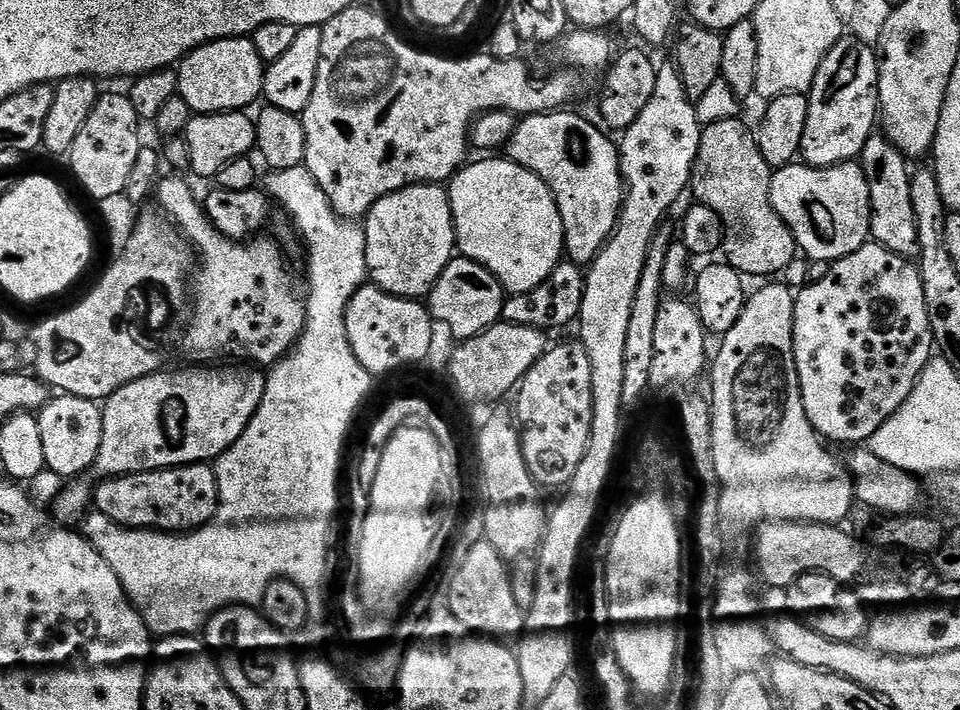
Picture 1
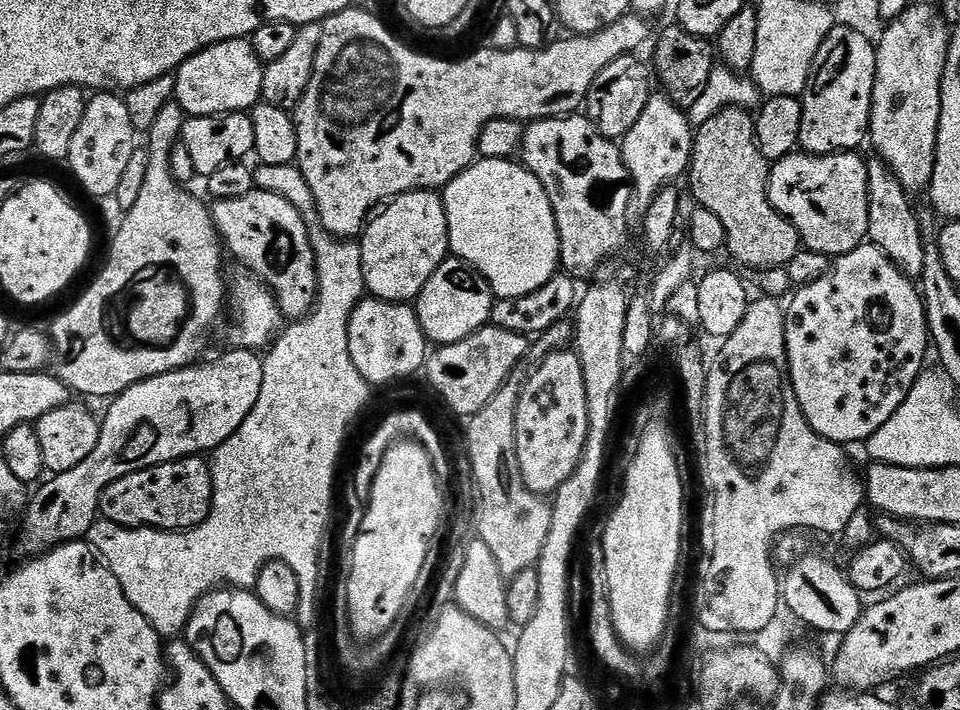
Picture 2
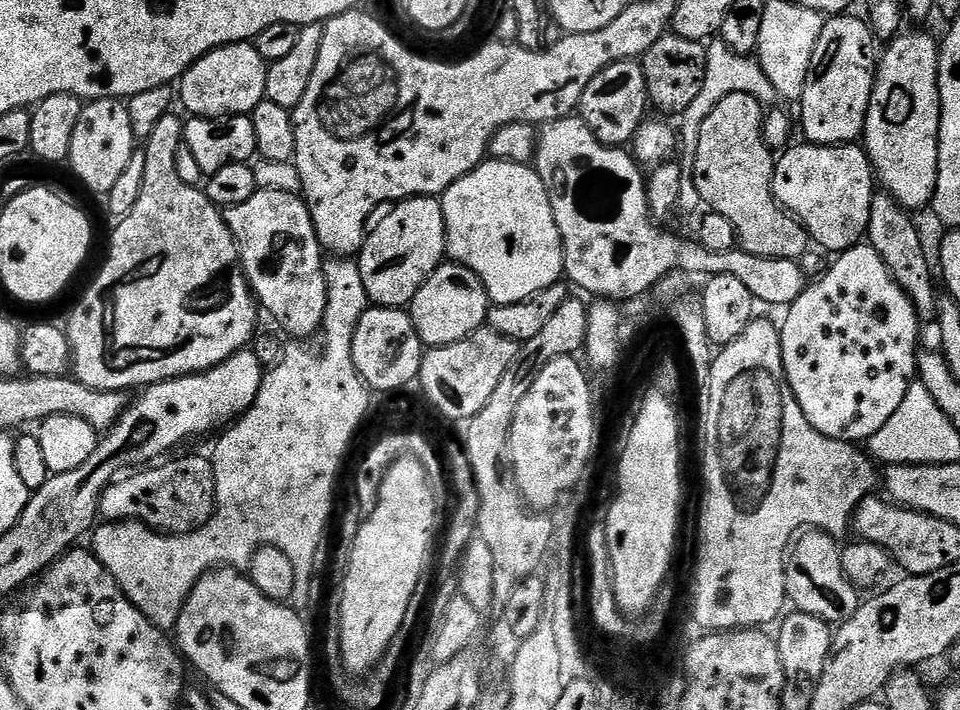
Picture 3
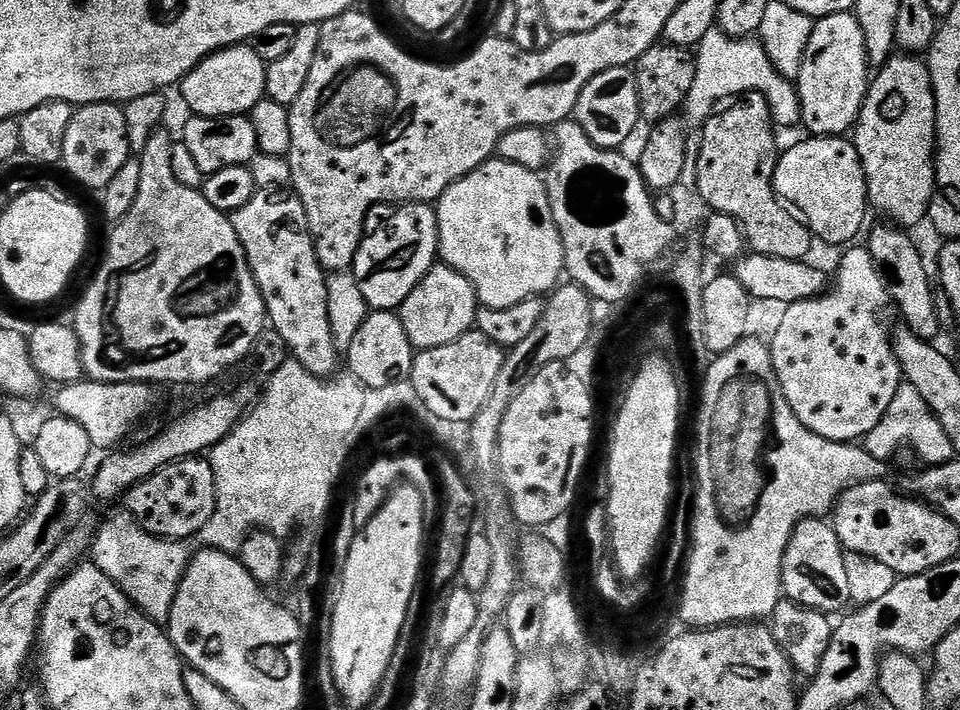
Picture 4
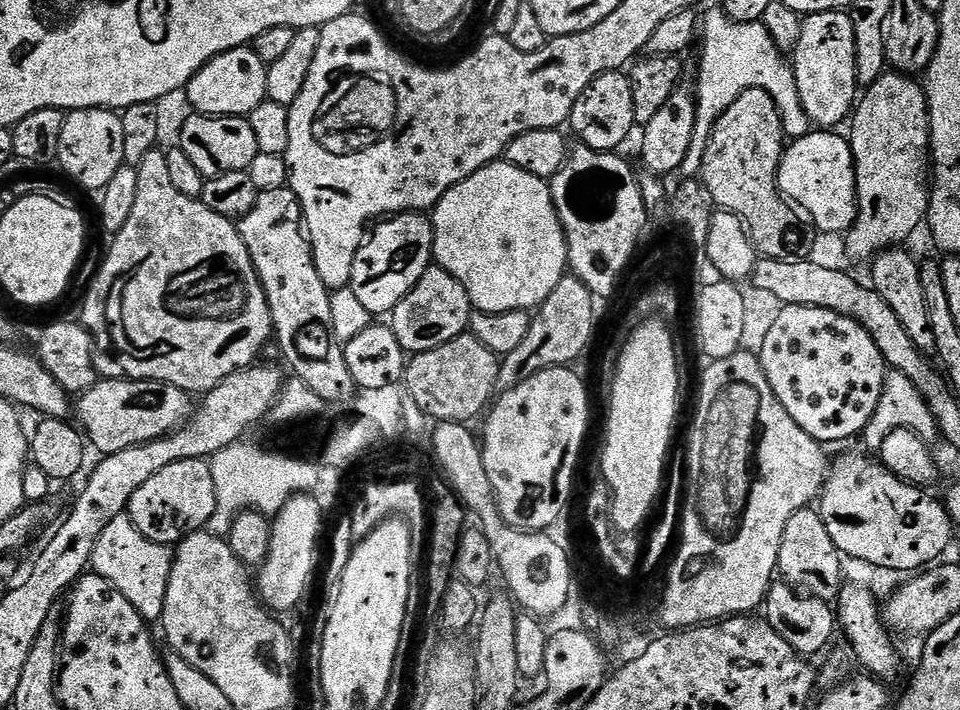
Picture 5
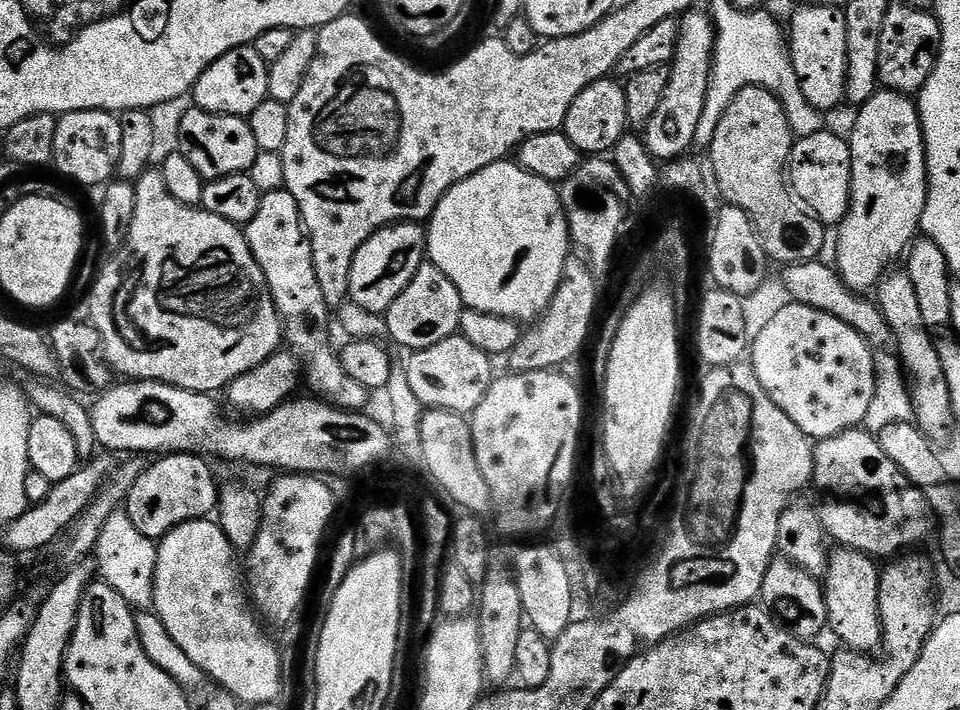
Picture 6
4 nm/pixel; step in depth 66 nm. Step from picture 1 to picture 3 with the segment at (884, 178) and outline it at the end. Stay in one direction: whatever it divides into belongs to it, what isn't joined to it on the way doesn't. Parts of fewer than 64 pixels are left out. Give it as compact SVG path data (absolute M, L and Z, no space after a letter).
M887 194L873 195L866 240L882 258L894 282L912 299L917 316L921 321L927 322L935 317L938 303L938 295L936 296L932 286L934 268L933 265L932 268L928 265L928 260L924 257L924 244L920 241L920 232L908 216L911 215L900 207L894 197Z

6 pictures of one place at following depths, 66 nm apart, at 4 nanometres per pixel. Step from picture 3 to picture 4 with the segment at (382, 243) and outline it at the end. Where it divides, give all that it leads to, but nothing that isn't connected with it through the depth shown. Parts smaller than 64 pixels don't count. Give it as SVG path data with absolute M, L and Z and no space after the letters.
M401 204L381 228L367 233L360 242L360 249L350 269L366 298L369 309L391 312L399 309L402 302L422 282L422 278L437 263L440 251L440 231L435 207L427 204Z

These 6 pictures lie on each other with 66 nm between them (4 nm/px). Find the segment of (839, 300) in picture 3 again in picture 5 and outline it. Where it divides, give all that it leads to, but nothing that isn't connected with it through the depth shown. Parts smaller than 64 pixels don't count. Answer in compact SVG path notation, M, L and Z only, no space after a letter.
M789 304L779 310L781 312L773 318L764 341L758 347L760 365L762 370L766 370L766 378L778 402L786 406L786 414L790 414L790 418L810 434L810 438L825 446L831 446L835 440L859 437L870 418L874 417L890 371L882 358L882 350L874 346L874 338L863 326L834 310L797 304Z

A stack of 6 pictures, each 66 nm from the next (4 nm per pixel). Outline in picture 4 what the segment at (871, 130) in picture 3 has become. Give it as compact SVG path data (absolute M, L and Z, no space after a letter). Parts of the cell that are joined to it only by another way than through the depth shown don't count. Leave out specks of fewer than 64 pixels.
M896 54L891 60L884 63L884 67L879 69L871 77L868 85L868 93L864 99L864 105L860 111L860 117L856 120L854 129L854 143L858 150L858 158L864 167L864 177L868 183L868 202L873 209L876 208L885 216L885 221L899 226L904 230L912 230L912 227L921 219L922 221L928 215L928 207L932 204L932 195L936 192L936 95L932 89L932 75L928 73L927 63L923 59L917 58L912 54Z

